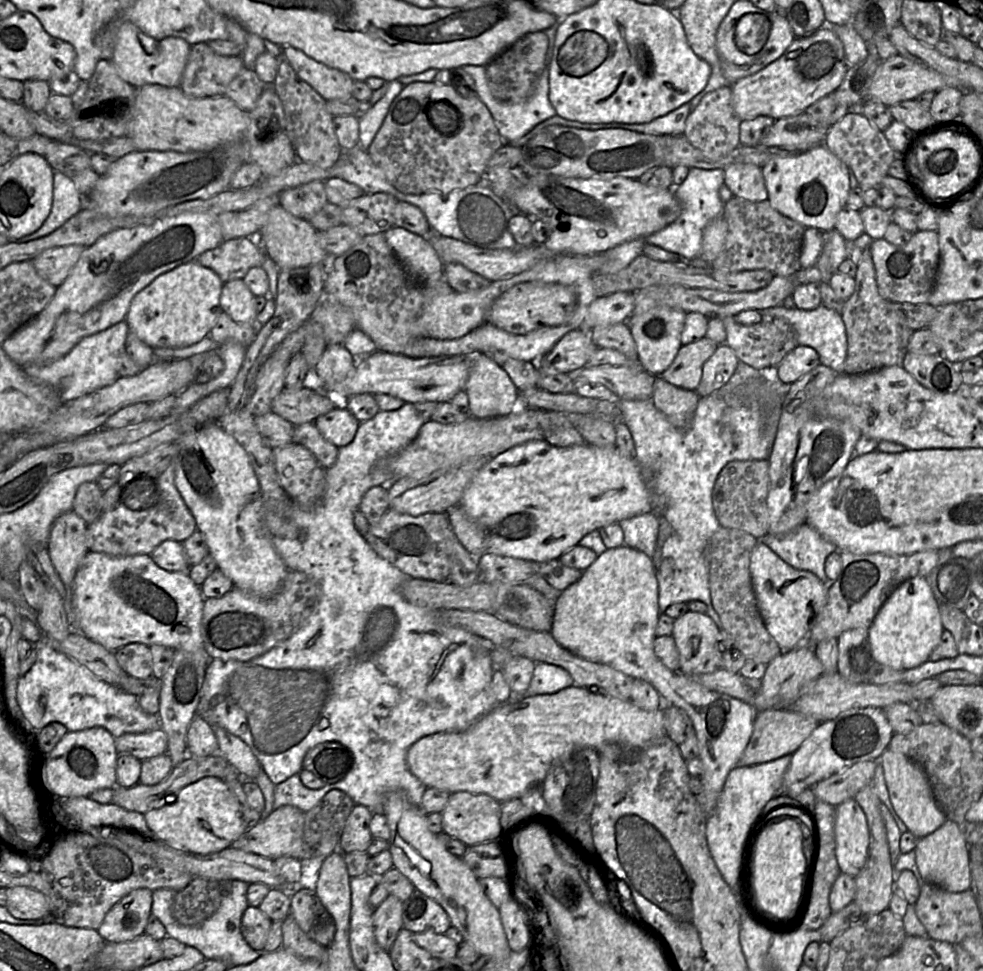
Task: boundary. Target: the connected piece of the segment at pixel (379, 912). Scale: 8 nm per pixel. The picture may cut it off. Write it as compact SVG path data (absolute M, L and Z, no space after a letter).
M389 895L373 914L376 941L388 953L403 928L402 903L396 896Z

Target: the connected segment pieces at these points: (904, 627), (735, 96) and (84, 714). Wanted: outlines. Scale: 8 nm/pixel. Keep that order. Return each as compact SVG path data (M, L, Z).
M926 577L910 578L892 590L868 627L872 656L876 663L895 670L913 669L929 660L943 630L939 603Z
M824 21L811 35L794 38L785 52L758 72L731 85L732 106L741 120L757 116L779 119L795 116L834 91L843 81L848 63L841 40Z
M45 637L36 642L34 647L37 660L25 675L20 676L16 696L23 715L35 732L52 722L63 724L68 731L103 727L115 738L125 733L161 729L159 714L145 712L138 696L105 682L77 660L57 651Z

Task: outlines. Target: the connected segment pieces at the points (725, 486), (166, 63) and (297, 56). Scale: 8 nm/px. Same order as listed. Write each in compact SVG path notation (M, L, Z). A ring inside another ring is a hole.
M734 460L726 464L719 473L712 491L713 509L720 525L747 532L756 539L766 535L769 528L769 482L768 460Z
M118 21L111 61L119 76L136 88L145 84L180 87L190 50L191 45L182 38L170 36L158 40L146 35L129 21Z
M284 47L283 53L298 76L325 100L352 97L356 81L347 73L320 63L294 47Z

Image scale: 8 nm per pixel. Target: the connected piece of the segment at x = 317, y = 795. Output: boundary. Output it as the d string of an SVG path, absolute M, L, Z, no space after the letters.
M295 774L275 786L273 806L277 809L291 805L305 813L332 790L336 789L331 784L326 784L321 789L309 789L302 784L299 774Z

